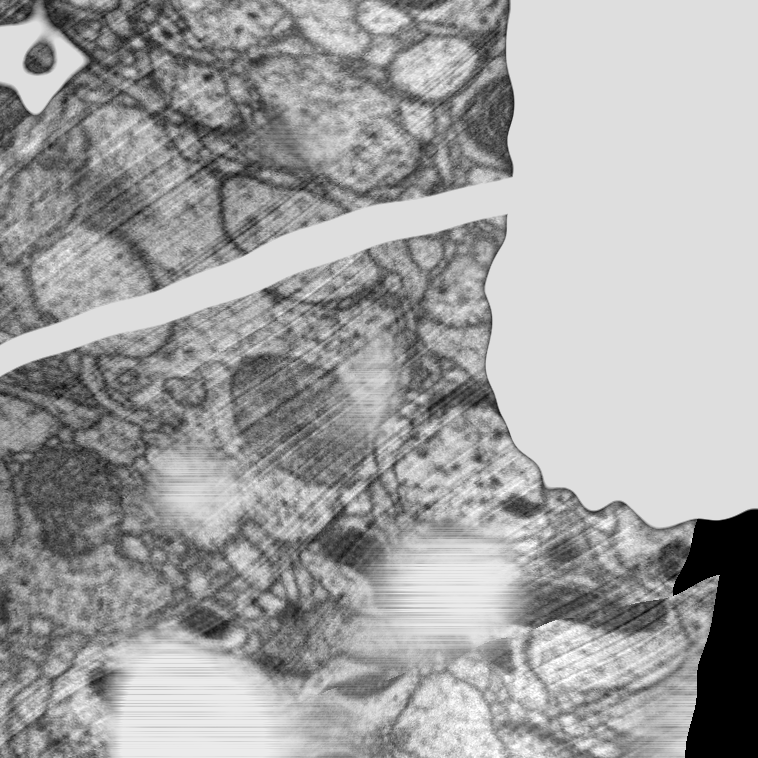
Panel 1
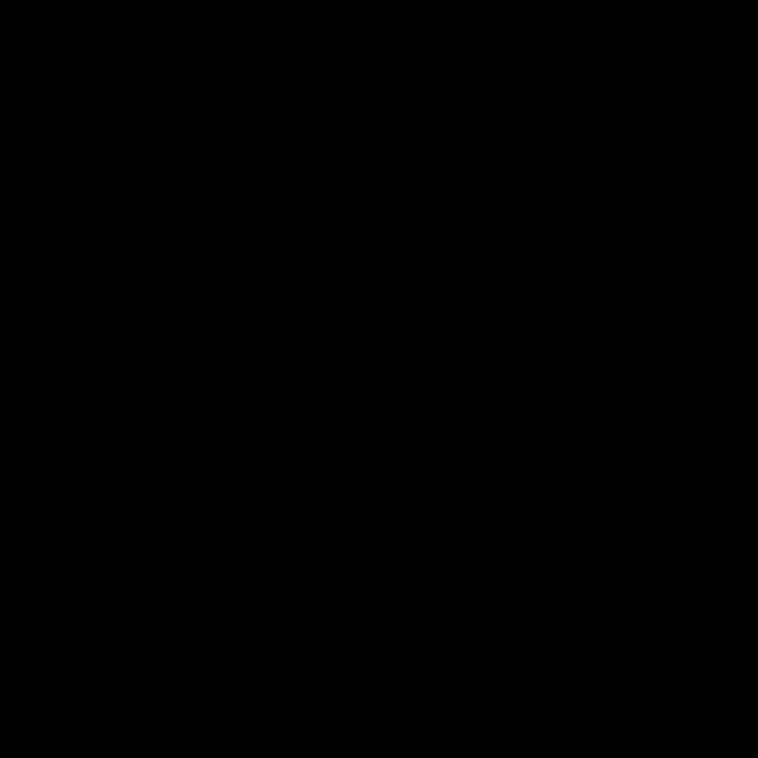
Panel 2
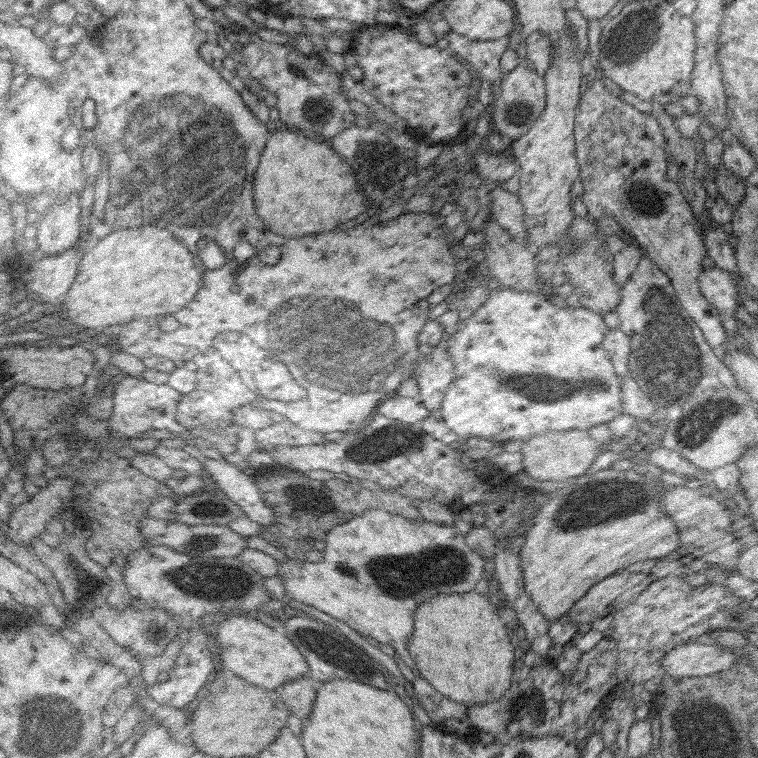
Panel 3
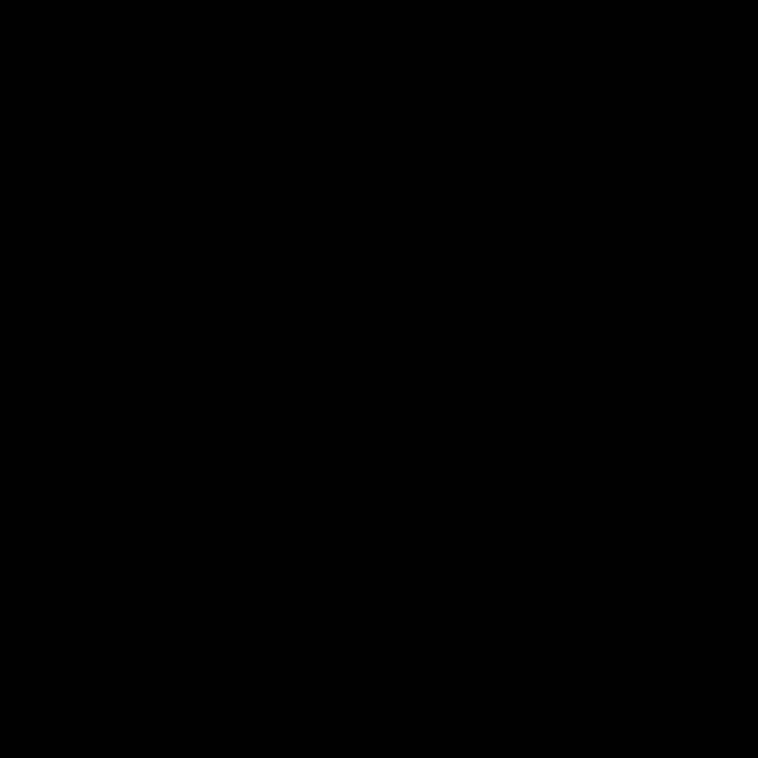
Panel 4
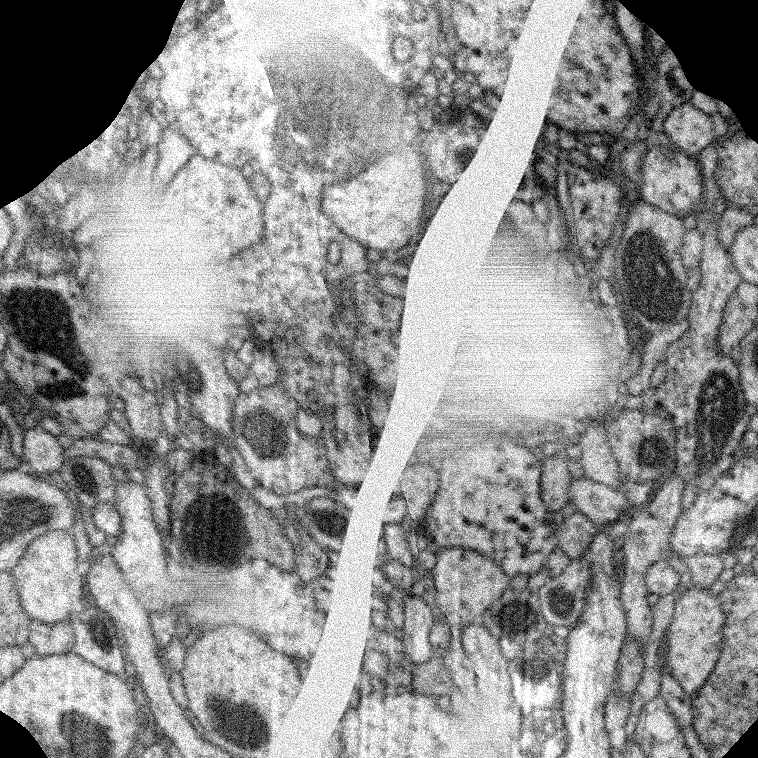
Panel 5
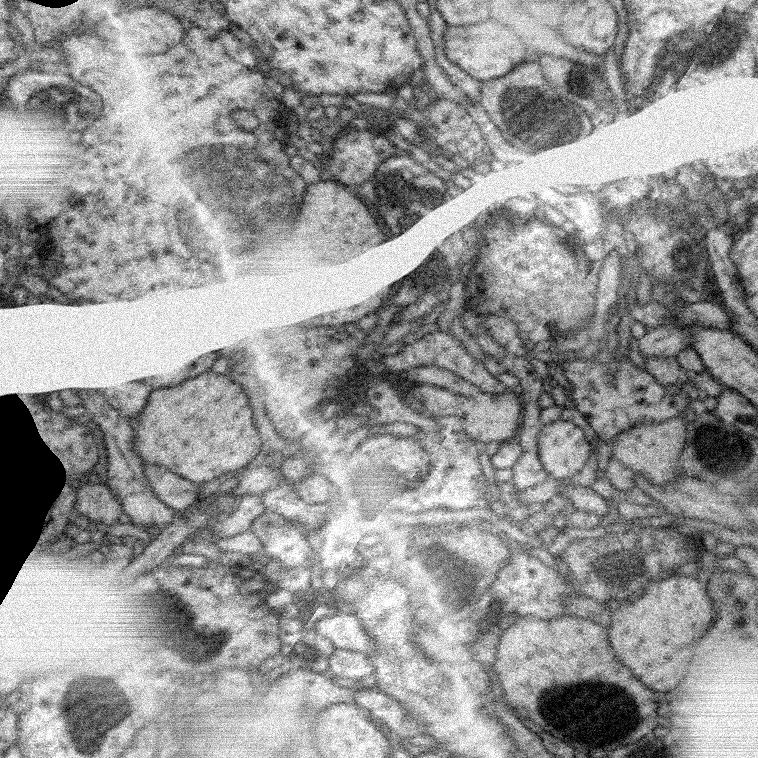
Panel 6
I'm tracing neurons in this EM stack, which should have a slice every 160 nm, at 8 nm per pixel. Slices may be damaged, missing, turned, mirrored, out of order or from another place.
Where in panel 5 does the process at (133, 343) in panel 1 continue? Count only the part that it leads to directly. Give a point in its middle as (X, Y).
(206, 214)

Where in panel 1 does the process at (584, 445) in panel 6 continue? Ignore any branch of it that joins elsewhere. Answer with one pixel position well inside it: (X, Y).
(396, 430)

